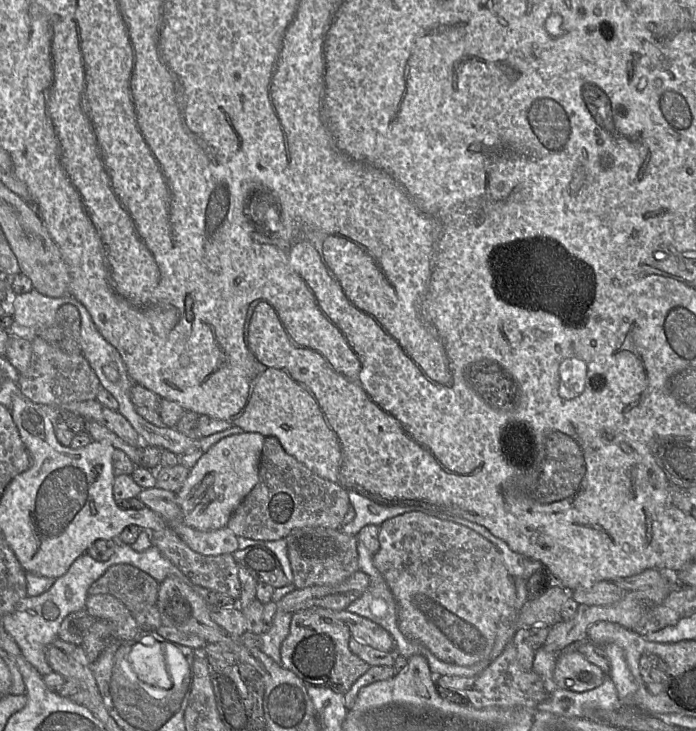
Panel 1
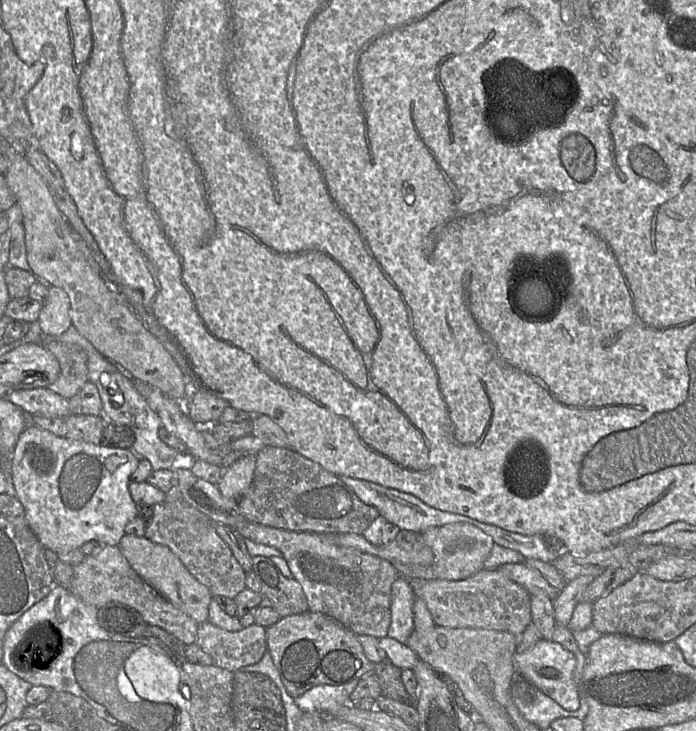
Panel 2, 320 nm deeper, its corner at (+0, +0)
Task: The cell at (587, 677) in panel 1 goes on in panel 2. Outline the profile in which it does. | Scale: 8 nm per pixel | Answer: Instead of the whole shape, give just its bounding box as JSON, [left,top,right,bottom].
[514,639,579,711]

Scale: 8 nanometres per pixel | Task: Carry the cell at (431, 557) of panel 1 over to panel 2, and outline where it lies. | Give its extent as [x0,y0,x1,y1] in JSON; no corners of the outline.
[413,523,494,580]

